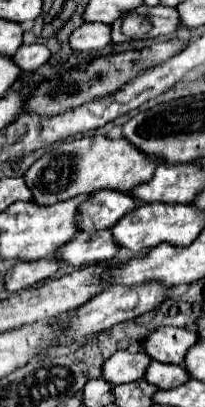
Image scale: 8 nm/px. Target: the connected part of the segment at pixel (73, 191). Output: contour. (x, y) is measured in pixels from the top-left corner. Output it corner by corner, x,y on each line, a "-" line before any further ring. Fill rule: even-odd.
83,137
71,143
57,143
49,153
39,157
23,175
27,187
33,193
33,203
53,205
57,201
67,201
77,195
89,195
99,189
111,191
131,191
133,187
147,183
159,163
147,159
139,149
129,145
125,139
111,141
107,137

